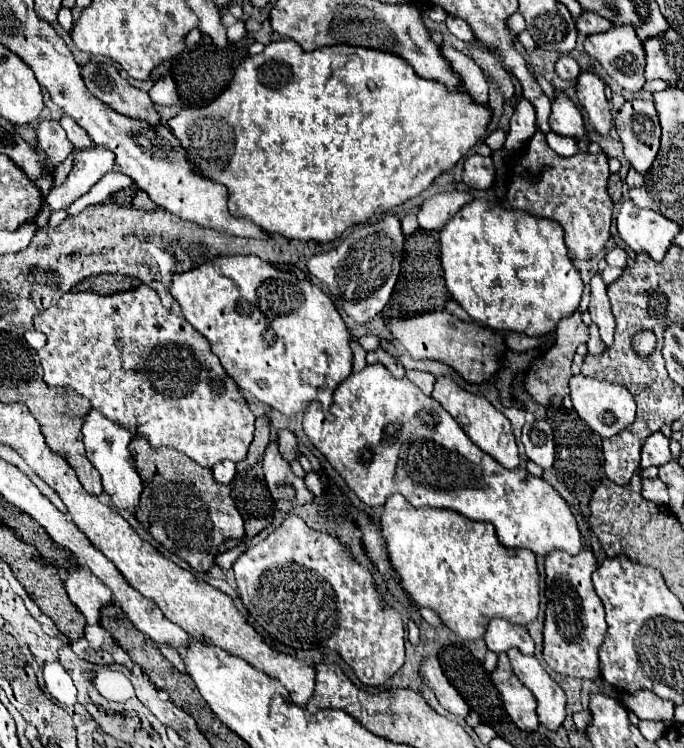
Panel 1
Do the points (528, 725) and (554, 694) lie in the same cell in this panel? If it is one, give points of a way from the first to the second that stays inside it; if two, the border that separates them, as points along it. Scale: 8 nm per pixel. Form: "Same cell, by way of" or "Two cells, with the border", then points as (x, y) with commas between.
Two cells, with the border (507, 652), (514, 673), (537, 699), (537, 712), (542, 729)

